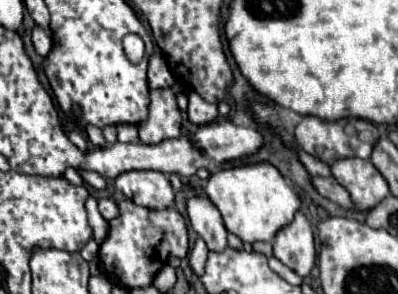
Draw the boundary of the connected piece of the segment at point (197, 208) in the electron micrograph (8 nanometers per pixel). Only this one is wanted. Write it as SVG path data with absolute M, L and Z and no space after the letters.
M205 196L189 198L187 214L193 230L205 240L211 252L223 252L227 248L227 230L223 228L223 218Z

